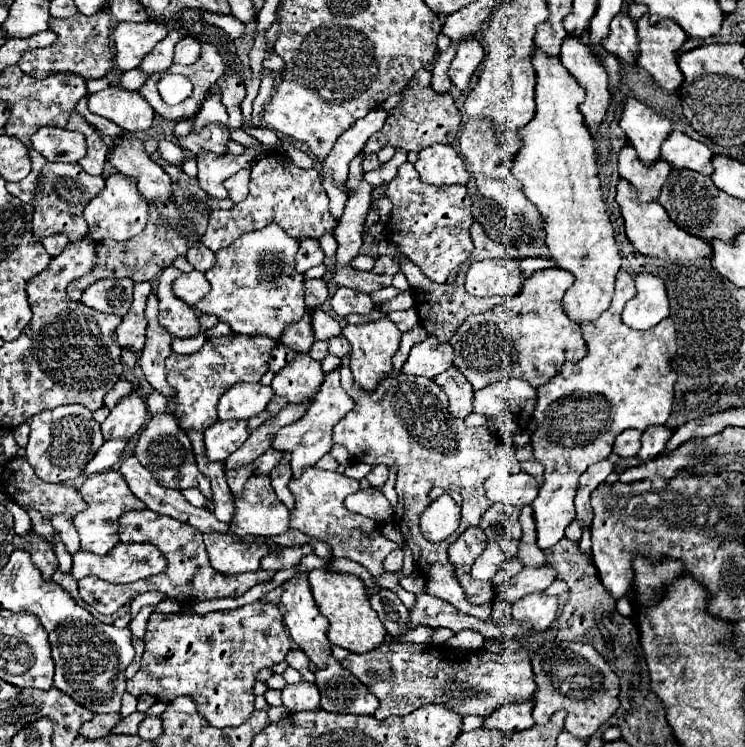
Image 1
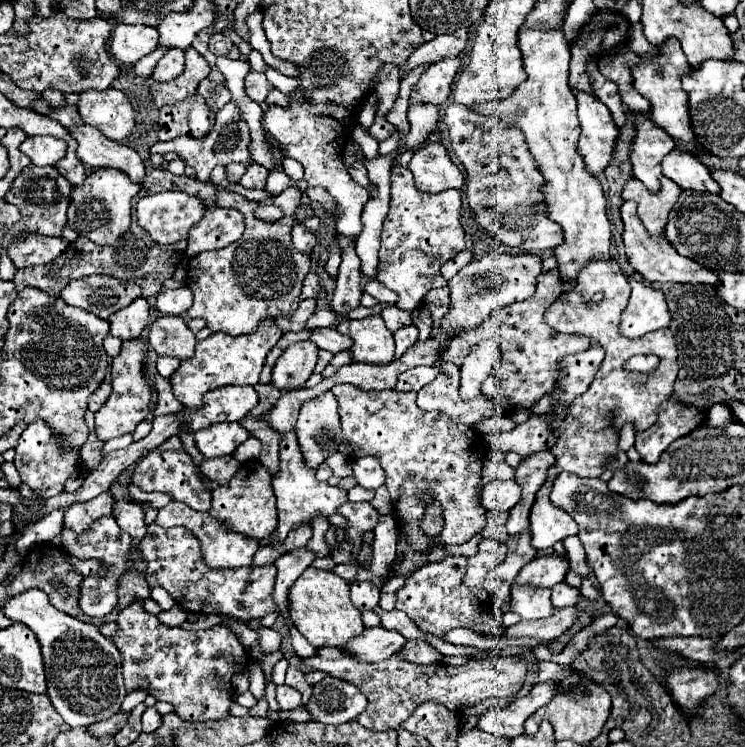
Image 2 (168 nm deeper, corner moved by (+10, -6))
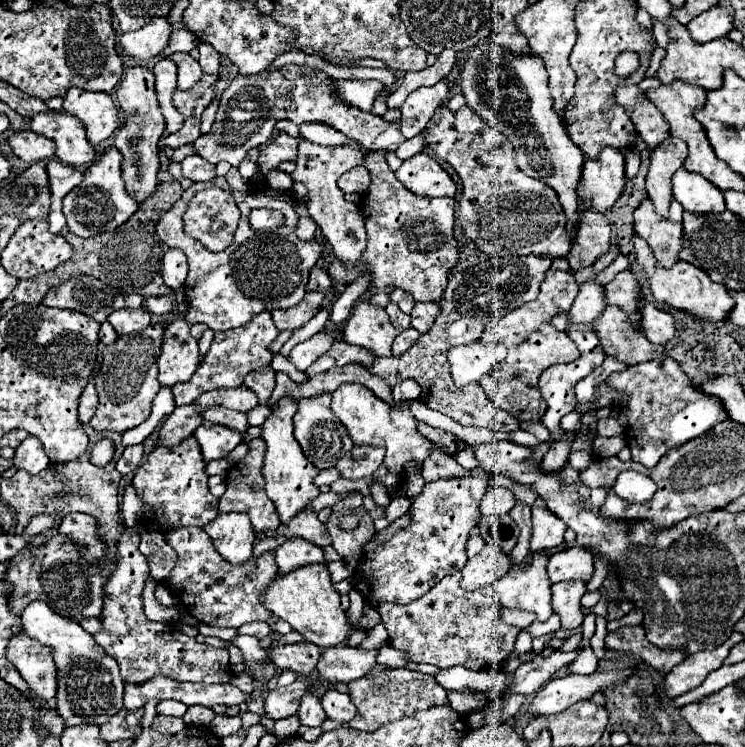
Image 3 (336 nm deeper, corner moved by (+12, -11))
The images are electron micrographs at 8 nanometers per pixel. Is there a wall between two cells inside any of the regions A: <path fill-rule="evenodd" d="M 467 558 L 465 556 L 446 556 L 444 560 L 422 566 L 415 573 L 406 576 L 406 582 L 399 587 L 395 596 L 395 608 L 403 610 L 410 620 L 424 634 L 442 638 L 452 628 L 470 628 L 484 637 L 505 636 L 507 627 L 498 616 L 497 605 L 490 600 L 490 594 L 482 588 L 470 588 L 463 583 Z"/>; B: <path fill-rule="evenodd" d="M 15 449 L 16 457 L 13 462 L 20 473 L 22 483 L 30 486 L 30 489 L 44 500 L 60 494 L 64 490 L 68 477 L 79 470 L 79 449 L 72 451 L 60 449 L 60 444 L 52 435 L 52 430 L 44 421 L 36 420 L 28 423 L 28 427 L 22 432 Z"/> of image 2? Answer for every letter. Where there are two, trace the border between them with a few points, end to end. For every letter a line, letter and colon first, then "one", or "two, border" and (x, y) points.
A: one
B: one

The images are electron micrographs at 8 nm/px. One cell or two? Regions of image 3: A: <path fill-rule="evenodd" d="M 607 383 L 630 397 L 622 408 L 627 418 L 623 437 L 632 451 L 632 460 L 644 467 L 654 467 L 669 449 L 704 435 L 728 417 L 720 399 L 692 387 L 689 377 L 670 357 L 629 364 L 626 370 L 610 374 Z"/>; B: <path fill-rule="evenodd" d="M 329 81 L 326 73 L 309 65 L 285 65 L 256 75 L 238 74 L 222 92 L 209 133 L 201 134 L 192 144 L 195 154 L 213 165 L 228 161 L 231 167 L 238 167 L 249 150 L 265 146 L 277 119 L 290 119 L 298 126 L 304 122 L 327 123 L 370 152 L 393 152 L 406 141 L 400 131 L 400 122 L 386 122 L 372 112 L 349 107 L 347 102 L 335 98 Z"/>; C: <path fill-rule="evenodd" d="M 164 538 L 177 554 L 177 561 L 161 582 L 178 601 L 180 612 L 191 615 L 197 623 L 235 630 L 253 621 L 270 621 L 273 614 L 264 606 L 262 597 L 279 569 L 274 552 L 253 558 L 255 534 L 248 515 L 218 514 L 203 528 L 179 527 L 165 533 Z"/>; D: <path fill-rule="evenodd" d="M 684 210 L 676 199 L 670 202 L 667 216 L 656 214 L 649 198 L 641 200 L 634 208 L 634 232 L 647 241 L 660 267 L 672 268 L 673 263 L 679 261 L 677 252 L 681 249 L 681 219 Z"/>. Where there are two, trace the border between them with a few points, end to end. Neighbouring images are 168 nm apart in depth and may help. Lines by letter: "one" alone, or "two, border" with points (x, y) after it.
A: one
B: one
C: two, border (203, 528), (213, 548), (225, 561), (233, 565), (239, 565), (253, 558)
D: one

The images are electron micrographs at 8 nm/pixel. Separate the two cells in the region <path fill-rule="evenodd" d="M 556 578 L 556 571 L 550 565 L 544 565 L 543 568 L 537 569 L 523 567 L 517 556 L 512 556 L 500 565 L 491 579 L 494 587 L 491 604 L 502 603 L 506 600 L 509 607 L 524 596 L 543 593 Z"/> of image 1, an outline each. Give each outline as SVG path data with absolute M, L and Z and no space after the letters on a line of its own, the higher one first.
M512 556L512 558L508 558L508 560L504 561L504 564L500 565L494 577L492 577L492 585L493 587L498 587L502 584L505 584L507 580L513 578L513 576L519 575L519 572L522 571L523 566L518 561L517 556Z
M544 565L543 568L523 567L519 575L507 580L494 588L492 605L506 600L508 607L517 600L534 593L543 593L548 586L553 584L557 575L554 568Z

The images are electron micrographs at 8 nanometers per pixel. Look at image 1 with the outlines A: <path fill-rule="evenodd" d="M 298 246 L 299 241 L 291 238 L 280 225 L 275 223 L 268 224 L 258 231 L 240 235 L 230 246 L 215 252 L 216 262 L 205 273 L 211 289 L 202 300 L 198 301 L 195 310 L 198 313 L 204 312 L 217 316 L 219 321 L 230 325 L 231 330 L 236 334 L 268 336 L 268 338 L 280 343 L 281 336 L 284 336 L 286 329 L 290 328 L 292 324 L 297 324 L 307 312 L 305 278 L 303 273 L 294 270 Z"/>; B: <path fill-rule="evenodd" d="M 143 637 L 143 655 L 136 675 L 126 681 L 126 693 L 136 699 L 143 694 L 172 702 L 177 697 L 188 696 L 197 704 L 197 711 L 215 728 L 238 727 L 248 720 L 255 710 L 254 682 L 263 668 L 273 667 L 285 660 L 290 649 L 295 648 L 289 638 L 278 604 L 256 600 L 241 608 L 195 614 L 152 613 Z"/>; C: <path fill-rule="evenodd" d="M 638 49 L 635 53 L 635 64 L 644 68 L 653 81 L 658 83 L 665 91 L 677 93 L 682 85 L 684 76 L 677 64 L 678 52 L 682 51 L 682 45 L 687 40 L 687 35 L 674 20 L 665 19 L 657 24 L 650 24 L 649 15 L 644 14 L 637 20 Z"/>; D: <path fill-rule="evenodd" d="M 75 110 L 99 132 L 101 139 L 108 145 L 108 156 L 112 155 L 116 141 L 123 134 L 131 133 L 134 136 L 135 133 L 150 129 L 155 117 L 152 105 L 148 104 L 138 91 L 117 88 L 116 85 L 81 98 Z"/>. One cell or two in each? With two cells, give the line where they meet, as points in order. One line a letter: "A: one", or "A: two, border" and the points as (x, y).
A: one
B: one
C: one
D: two, border (87, 97), (86, 104), (92, 112), (111, 120), (124, 133)

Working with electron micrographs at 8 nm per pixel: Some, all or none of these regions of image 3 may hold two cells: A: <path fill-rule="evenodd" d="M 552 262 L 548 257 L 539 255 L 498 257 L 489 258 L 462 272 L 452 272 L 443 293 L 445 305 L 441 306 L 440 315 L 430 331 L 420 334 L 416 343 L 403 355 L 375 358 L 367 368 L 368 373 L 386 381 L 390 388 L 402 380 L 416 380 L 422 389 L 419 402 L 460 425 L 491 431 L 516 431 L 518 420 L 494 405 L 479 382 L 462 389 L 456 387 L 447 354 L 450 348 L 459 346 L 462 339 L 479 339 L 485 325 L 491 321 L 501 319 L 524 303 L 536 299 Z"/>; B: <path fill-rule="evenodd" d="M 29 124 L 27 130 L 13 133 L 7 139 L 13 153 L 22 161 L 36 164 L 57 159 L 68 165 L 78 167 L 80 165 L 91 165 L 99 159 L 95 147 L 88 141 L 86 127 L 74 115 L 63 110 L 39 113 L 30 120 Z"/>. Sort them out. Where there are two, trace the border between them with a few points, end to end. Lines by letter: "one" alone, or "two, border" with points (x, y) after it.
A: one
B: two, border (28, 128), (38, 134), (51, 138), (55, 142), (56, 158)

